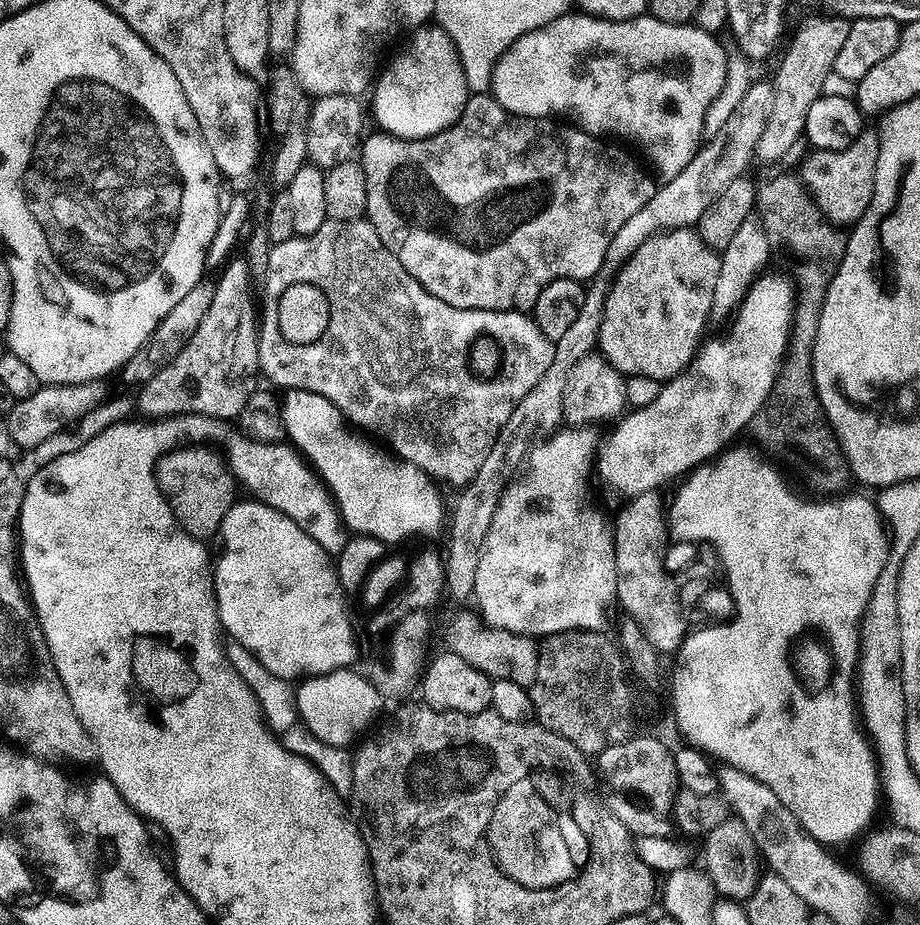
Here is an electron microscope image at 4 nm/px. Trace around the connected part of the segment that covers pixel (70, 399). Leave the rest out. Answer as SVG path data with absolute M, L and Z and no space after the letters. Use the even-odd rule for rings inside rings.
M98 380L81 384L49 384L40 387L34 394L30 394L30 398L15 401L6 415L8 429L14 438L17 449L34 450L39 444L46 442L46 438L78 423L83 416L90 414L90 410L94 410L99 404L104 403L106 399L104 386Z

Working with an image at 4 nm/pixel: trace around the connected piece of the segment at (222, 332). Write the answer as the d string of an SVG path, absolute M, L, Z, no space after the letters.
M232 258L223 267L220 281L215 281L214 298L206 316L194 330L194 338L154 378L150 378L139 389L138 412L144 418L165 416L213 416L216 419L235 421L247 404L247 400L258 389L256 376L260 371L260 341L258 339L258 314L252 306L253 279L248 275L248 267L242 258Z

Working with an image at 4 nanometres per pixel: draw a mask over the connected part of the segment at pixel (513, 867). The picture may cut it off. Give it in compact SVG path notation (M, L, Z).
M531 777L516 780L507 787L491 807L485 825L485 839L496 867L500 868L512 881L526 886L527 889L556 888L566 884L575 877L577 865L574 866L572 850L560 828L558 818L549 802L538 792Z

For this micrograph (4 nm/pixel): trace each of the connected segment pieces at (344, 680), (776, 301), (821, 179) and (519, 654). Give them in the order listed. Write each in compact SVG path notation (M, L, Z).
M339 668L337 672L310 676L299 681L295 689L299 723L304 724L310 734L322 738L322 742L330 742L330 746L348 748L351 740L359 741L373 727L372 719L380 712L382 698L371 679L352 671L356 670Z
M768 275L757 276L745 294L731 321L732 332L726 333L721 340L707 339L699 347L694 357L696 372L688 370L667 381L649 404L639 405L632 413L629 411L619 421L621 424L609 434L608 441L605 444L603 441L599 445L596 460L598 476L606 480L610 487L625 492L625 497L628 498L638 495L639 492L655 492L663 489L662 486L667 480L680 475L683 477L692 469L701 467L725 451L731 445L728 443L743 428L745 431L753 418L760 413L776 381L776 375L780 372L784 354L788 351L788 334L792 327L794 307L794 292L789 279L787 282L782 276Z
M865 130L860 137L846 150L809 151L809 156L800 164L798 177L812 195L813 202L820 209L824 219L837 226L854 226L866 214L870 198L874 194L874 174L878 166L878 146L880 133L876 130Z
M475 611L472 612L460 612L449 622L447 647L458 654L458 658L466 658L470 666L482 670L493 680L518 682L518 686L531 689L534 674L538 674L540 649L537 641L517 632L489 627Z

